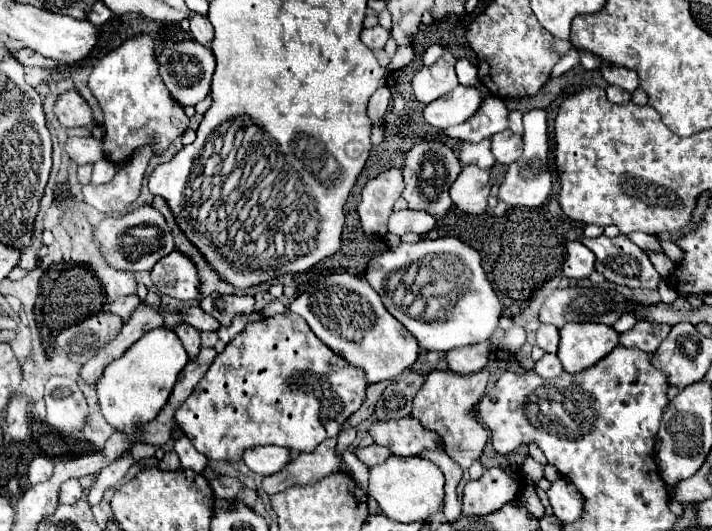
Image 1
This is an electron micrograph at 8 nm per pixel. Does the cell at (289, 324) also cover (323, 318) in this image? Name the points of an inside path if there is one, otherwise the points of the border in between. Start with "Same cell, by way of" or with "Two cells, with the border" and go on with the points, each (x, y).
Two cells, with the border (289, 309), (296, 315), (304, 318), (308, 327), (315, 333), (315, 336), (331, 348), (335, 354), (344, 358), (351, 366)

